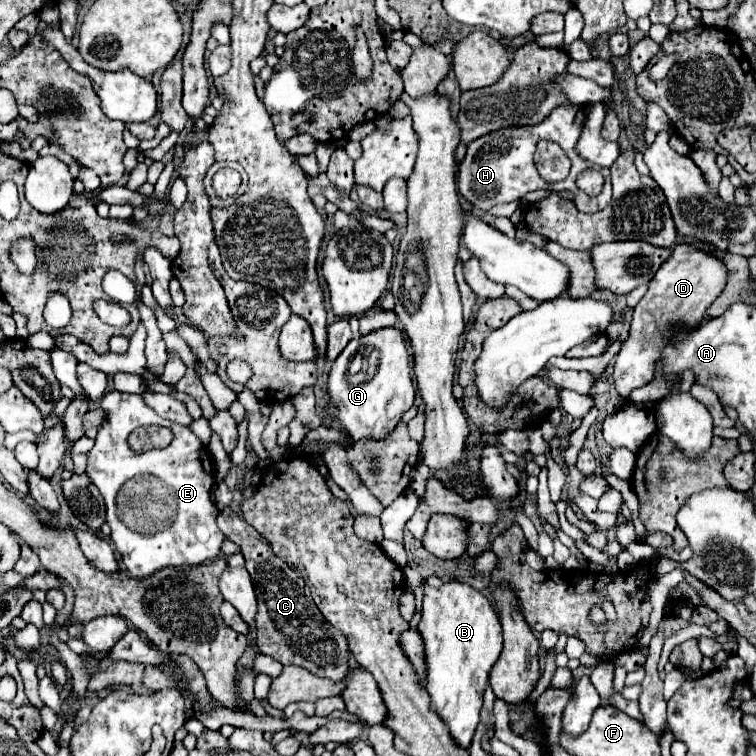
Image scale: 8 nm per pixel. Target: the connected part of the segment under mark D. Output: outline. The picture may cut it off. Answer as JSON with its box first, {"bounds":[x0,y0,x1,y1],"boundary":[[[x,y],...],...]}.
{"bounds":[613,243,727,397],"boundary":[[[689,243],[675,245],[671,257],[659,267],[655,277],[649,281],[645,297],[633,309],[629,337],[617,353],[613,379],[615,389],[621,397],[627,397],[629,391],[643,387],[651,381],[651,375],[655,373],[655,363],[659,361],[657,357],[661,355],[661,347],[665,345],[667,337],[665,329],[671,329],[671,325],[695,327],[701,321],[701,317],[705,317],[709,305],[717,299],[717,295],[725,287],[725,281],[727,273],[725,263],[721,259]]]}

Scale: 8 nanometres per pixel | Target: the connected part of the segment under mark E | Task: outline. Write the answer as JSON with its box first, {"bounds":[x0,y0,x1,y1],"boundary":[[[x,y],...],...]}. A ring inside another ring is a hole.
{"bounds":[87,391,225,579],"boundary":[[[109,391],[101,399],[101,409],[105,411],[105,421],[101,423],[93,449],[87,453],[87,475],[105,499],[111,541],[115,543],[115,549],[119,551],[129,575],[141,579],[153,575],[163,567],[193,567],[205,561],[213,561],[213,557],[219,557],[225,537],[215,523],[217,507],[211,499],[215,477],[209,451],[201,445],[201,441],[193,435],[189,427],[159,417],[153,409],[149,409],[149,405],[145,405],[141,395]],[[143,425],[169,427],[173,431],[173,441],[165,449],[151,449],[137,455],[129,447],[127,435]]]}

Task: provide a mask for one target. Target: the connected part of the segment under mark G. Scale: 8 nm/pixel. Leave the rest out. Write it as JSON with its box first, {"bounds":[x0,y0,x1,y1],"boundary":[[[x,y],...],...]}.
{"bounds":[327,327,415,441],"boundary":[[[385,327],[351,339],[331,367],[327,397],[329,405],[339,415],[339,429],[349,437],[349,441],[377,441],[389,437],[389,433],[399,425],[403,413],[415,401],[415,385],[401,329]]]}

